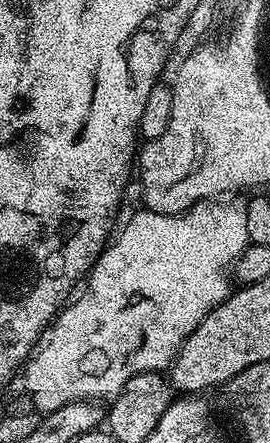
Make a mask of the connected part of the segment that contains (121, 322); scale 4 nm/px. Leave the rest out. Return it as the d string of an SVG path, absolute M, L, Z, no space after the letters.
M200 202L194 204L188 212L184 212L178 216L139 210L139 213L120 230L119 237L117 237L117 232L114 239L108 243L102 254L99 255L98 260L95 261L95 265L91 267L91 271L85 280L87 292L81 293L82 291L80 291L60 311L59 315L52 320L50 328L40 336L34 352L31 353L29 359L26 361L25 373L27 372L27 385L25 385L25 391L32 396L36 412L46 414L53 410L61 410L61 406L65 406L69 402L77 402L78 400L90 400L92 402L110 401L129 382L129 378L133 378L142 372L157 372L166 369L171 361L179 355L179 347L189 338L189 334L193 334L193 330L197 330L200 322L221 301L227 299L229 295L229 287L227 288L229 269L234 265L235 259L247 249L249 243L247 231L245 230L245 207L223 203L227 202Z

